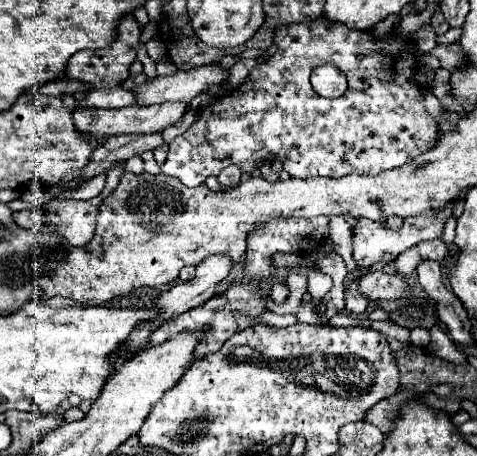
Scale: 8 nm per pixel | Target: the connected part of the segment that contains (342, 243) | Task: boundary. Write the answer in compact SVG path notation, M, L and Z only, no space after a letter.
M329 216L329 226L327 226L327 232L329 232L329 244L331 248L343 256L345 264L347 264L347 270L355 272L357 270L357 264L353 260L353 248L351 248L351 224L345 222L343 216Z

